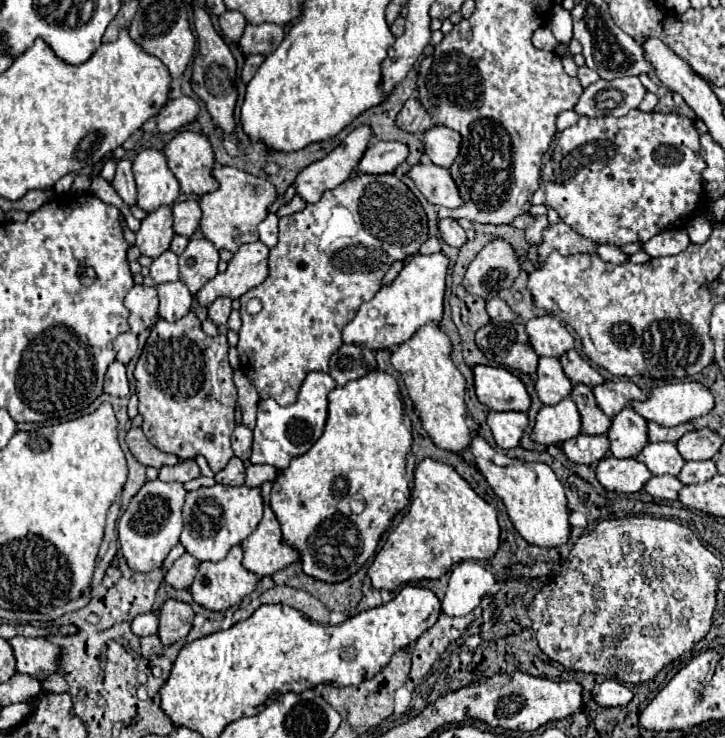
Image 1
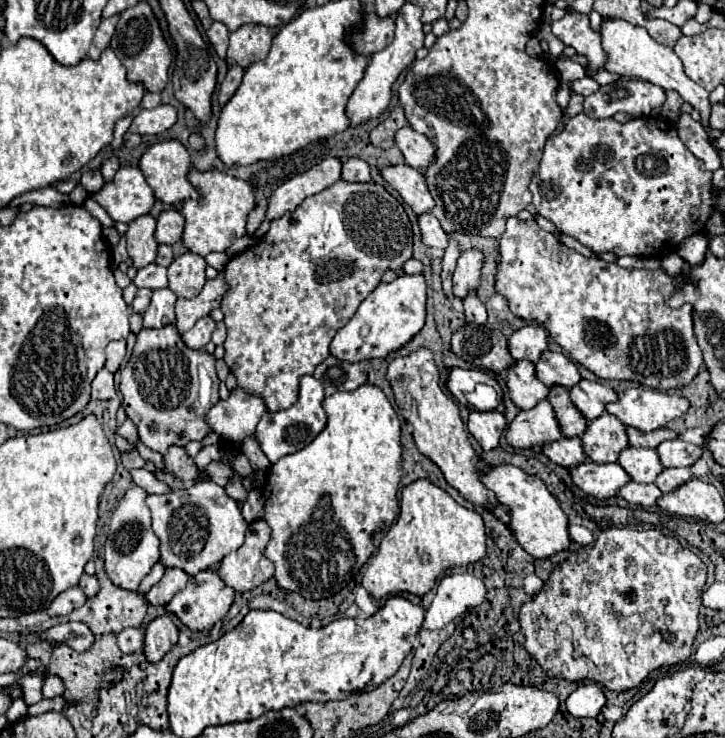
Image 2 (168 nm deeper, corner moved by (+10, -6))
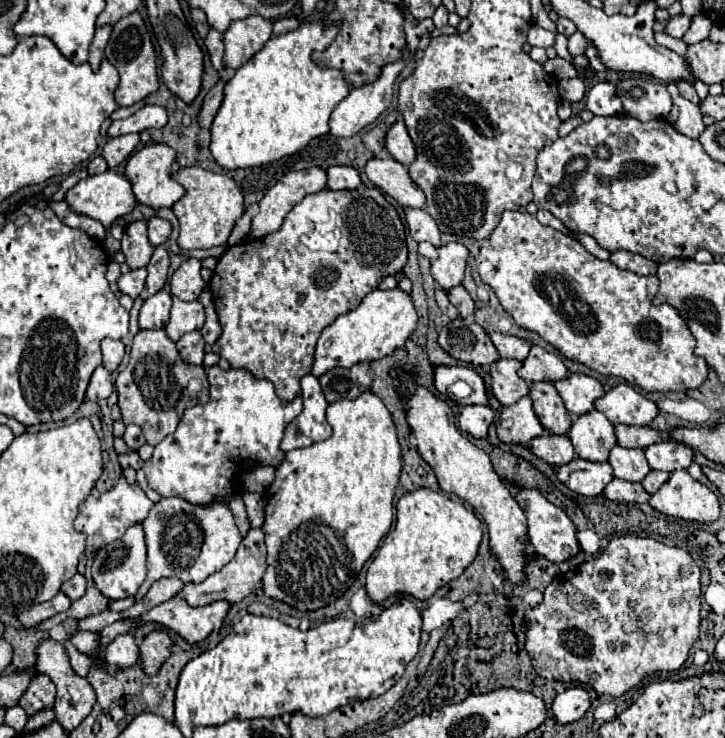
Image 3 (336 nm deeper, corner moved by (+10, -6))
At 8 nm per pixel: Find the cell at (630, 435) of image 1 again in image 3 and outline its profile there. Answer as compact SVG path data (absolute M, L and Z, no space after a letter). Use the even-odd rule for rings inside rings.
M596 409L574 417L568 437L580 459L604 463L610 449L616 445L614 425Z

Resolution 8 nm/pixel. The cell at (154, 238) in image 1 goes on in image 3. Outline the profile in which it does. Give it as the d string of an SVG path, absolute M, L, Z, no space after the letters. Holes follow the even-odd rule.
M146 221L130 223L120 243L122 243L122 253L126 255L126 265L130 269L140 269L148 265L154 247L146 237Z

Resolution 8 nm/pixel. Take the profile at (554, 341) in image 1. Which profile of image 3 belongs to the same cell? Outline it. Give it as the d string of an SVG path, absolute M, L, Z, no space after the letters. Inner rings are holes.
M490 333L490 339L494 343L494 347L498 349L500 357L510 357L510 359L518 359L524 361L526 353L530 351L530 343L512 335L504 335L504 333Z

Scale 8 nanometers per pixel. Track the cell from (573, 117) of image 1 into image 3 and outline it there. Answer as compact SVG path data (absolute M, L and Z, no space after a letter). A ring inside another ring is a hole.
M576 77L576 79L562 79L560 81L560 97L562 99L574 103L574 101L580 101L584 93L586 93L586 87L584 87L580 77Z

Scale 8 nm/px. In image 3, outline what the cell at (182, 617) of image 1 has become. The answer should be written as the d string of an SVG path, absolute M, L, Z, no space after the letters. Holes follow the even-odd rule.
M152 631L140 645L140 661L146 675L156 675L162 663L170 657L172 641L166 631Z

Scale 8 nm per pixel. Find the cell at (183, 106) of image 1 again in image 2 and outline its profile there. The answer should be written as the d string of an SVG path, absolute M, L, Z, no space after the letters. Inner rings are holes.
M158 105L156 109L142 109L138 115L134 115L134 121L130 125L130 133L140 133L140 135L158 135L166 129L170 129L178 119L178 111L172 105Z

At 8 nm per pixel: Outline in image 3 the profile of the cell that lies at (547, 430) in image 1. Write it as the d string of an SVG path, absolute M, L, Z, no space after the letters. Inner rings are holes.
M530 397L518 399L514 405L504 407L500 413L500 419L496 423L496 435L502 443L528 443L534 437L540 437L544 433L534 409Z

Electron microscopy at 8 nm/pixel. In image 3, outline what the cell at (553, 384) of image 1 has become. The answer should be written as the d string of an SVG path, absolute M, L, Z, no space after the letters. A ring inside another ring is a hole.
M498 359L490 365L492 393L502 405L514 405L514 401L528 395L528 383L518 377L520 365L516 359Z

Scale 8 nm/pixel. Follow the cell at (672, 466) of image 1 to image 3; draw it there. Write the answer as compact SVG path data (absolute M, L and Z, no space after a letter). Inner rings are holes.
M614 445L608 455L608 463L612 465L614 477L624 481L642 481L650 473L648 461L644 457L644 449L626 449Z

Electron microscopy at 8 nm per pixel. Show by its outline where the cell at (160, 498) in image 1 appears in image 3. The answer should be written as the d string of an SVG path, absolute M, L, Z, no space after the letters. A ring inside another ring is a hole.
M132 525L120 541L114 541L102 547L92 563L92 579L98 591L108 599L126 599L134 597L142 581L146 579L146 541L140 525Z

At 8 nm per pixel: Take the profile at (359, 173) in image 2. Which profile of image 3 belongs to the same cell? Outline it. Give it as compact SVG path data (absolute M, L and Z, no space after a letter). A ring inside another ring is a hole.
M328 167L326 169L326 187L332 191L342 191L342 189L356 189L362 181L356 169L350 167Z

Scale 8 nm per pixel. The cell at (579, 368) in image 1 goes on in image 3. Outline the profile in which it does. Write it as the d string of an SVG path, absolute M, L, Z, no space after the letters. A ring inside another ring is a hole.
M532 345L528 357L522 361L522 367L518 369L518 375L528 381L558 381L558 379L566 379L568 371L562 363L562 359L554 353L548 353L546 349Z

